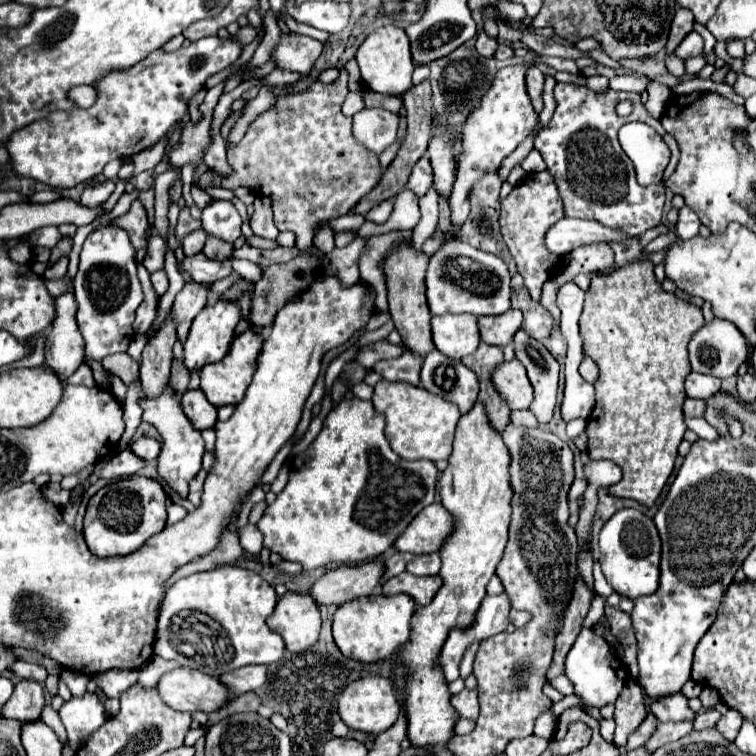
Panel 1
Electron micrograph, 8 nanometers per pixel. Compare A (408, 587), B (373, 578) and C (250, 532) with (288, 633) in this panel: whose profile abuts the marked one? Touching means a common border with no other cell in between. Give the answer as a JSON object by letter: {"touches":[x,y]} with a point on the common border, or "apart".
{"A":"apart","B":{"touches":[313,598]},"C":"apart"}

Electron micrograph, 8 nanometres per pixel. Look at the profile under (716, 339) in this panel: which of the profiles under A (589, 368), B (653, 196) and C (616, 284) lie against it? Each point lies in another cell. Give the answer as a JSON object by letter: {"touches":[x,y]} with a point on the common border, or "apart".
{"A":"apart","B":"apart","C":{"touches":[688,348]}}

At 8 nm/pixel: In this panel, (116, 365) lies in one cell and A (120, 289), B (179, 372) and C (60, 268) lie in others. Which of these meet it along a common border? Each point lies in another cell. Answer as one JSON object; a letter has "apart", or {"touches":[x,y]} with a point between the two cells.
{"A":{"touches":[113,355]},"B":"apart","C":"apart"}

